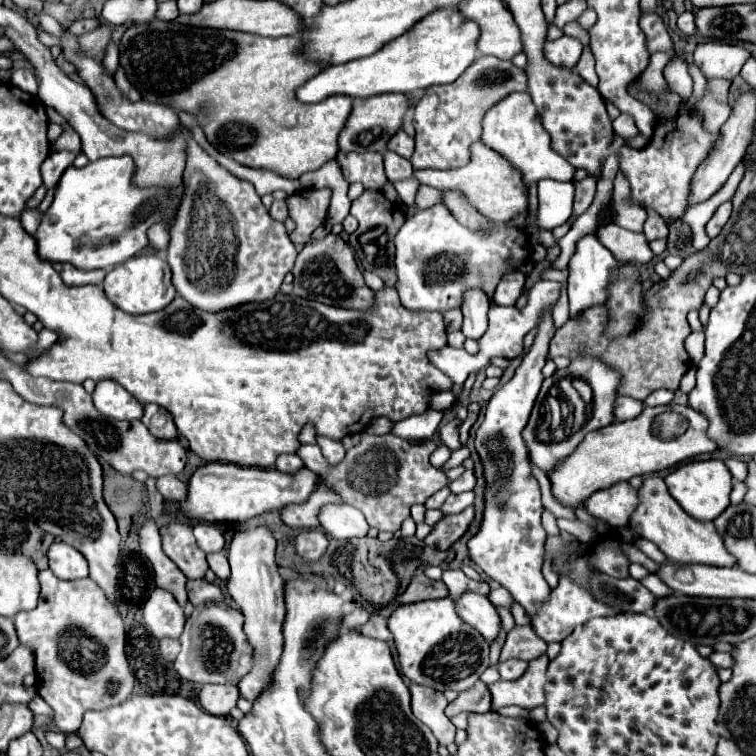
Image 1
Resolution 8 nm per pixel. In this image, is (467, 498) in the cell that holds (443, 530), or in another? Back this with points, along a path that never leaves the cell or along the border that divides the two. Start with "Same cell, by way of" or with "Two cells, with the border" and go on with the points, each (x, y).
Two cells, with the border (443, 514), (456, 514), (462, 512), (466, 507), (473, 506)

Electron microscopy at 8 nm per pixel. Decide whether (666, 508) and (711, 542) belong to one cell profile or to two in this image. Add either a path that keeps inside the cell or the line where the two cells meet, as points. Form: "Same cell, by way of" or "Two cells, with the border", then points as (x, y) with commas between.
Same cell, by way of (670, 522), (704, 544)

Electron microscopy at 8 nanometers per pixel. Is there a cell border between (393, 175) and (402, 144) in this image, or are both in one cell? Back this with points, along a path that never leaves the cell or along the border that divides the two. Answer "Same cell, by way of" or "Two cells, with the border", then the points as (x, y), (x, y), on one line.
Two cells, with the border (387, 150), (389, 152), (397, 153), (397, 156), (410, 160)

